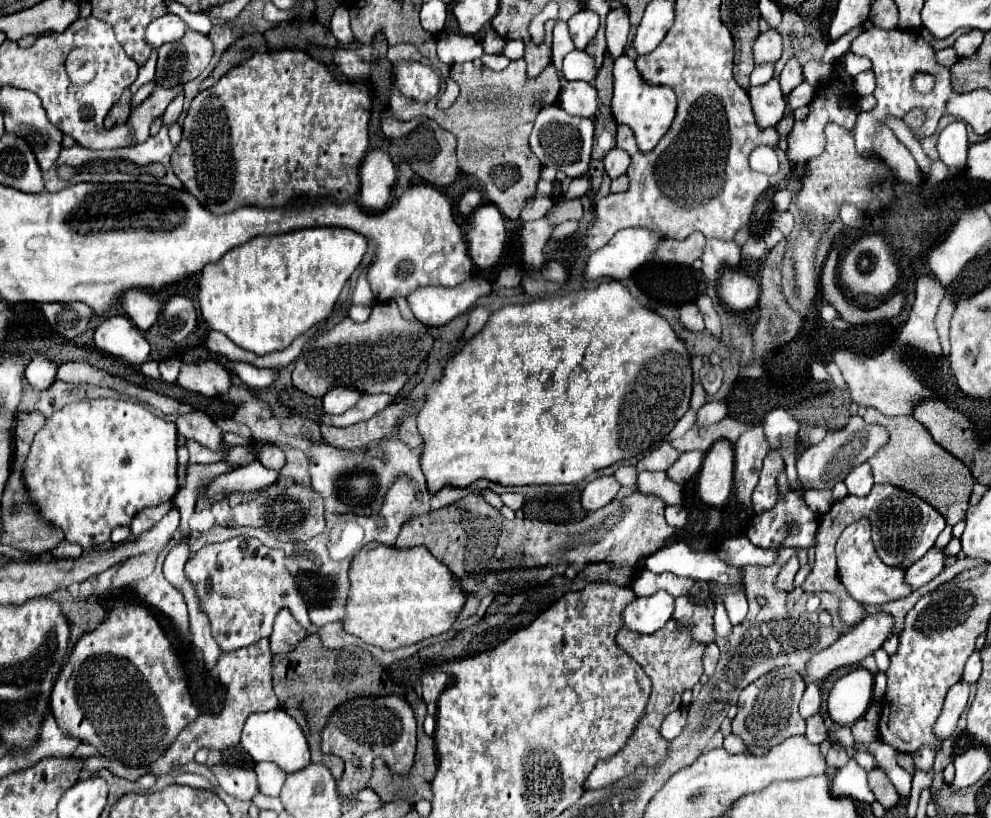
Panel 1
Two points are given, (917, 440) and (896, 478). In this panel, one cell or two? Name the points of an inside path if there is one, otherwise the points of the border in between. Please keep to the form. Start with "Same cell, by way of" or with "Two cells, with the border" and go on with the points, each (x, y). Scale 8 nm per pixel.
Same cell, by way of (900, 456)

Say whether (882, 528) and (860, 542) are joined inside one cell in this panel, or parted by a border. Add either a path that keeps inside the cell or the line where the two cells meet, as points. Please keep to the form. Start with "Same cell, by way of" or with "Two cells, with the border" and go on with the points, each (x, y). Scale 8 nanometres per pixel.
Two cells, with the border (835, 554), (835, 547), (842, 532), (851, 523), (857, 522), (862, 518), (869, 518), (871, 520), (871, 539), (882, 562)

